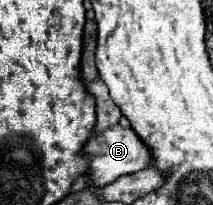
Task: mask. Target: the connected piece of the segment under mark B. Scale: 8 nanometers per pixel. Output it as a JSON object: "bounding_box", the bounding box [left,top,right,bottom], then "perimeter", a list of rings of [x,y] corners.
{"bounding_box":[84,125,148,187],"perimeter":[[[120,125],[110,127],[98,135],[92,135],[88,139],[88,143],[84,145],[84,155],[90,157],[88,177],[90,177],[90,183],[96,187],[104,187],[122,175],[136,173],[136,171],[148,167],[148,149],[144,149],[138,135],[130,127],[122,129]]]}

